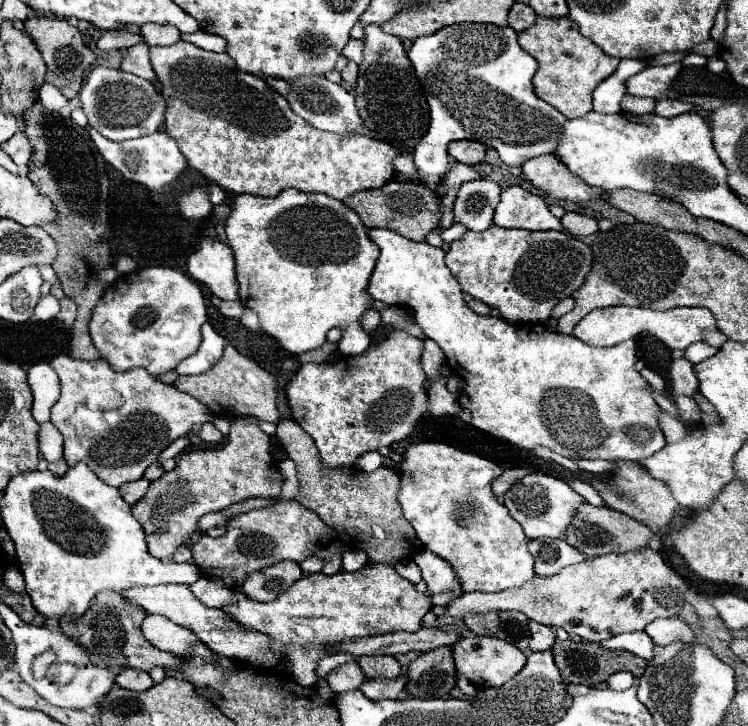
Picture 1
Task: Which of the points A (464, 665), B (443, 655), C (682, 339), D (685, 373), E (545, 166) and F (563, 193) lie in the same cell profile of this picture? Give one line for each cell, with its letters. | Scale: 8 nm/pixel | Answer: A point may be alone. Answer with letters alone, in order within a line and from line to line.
A
B
C
D
E F

